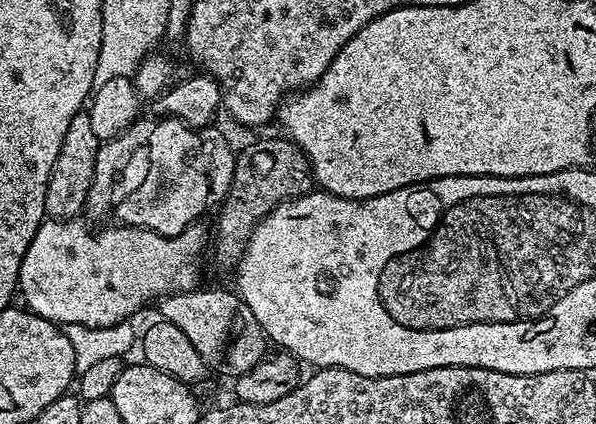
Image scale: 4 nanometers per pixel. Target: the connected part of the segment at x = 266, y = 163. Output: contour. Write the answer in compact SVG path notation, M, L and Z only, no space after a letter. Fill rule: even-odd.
M279 139L256 140L237 151L234 182L230 182L230 190L222 197L224 209L216 222L216 260L220 264L239 264L244 245L265 216L269 216L283 200L293 200L295 196L313 191L312 165L308 163L308 157L291 140Z

